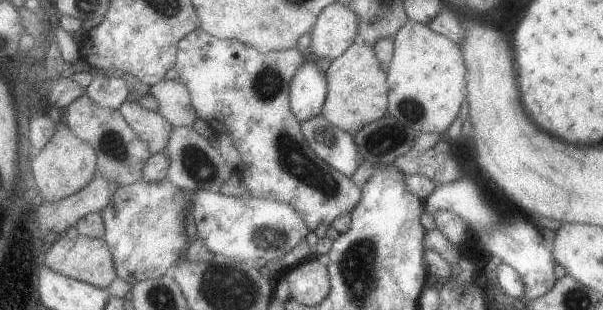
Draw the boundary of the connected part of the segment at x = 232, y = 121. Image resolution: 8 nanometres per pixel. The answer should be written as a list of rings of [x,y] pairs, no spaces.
[[[198,28],[188,33],[186,37],[182,38],[178,44],[177,60],[175,62],[174,70],[176,72],[176,80],[182,82],[188,89],[190,104],[195,110],[197,117],[205,120],[211,128],[214,136],[228,135],[231,138],[234,148],[239,152],[241,158],[241,176],[243,183],[250,191],[250,196],[256,199],[272,199],[281,203],[286,203],[291,206],[305,222],[306,228],[309,231],[313,231],[318,226],[330,225],[332,220],[337,216],[344,213],[349,214],[353,209],[353,206],[358,202],[360,198],[361,189],[358,188],[344,173],[338,172],[335,168],[328,166],[322,159],[318,158],[314,151],[307,145],[305,138],[303,137],[301,128],[297,118],[292,114],[289,107],[289,82],[297,66],[304,60],[303,52],[298,49],[286,49],[283,51],[272,51],[269,53],[263,53],[256,50],[253,46],[245,45],[232,39],[217,39],[204,30]]]

